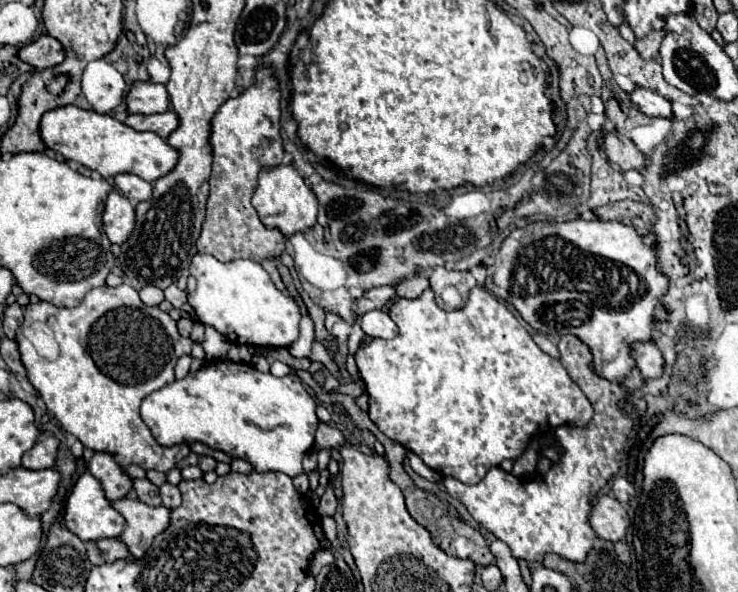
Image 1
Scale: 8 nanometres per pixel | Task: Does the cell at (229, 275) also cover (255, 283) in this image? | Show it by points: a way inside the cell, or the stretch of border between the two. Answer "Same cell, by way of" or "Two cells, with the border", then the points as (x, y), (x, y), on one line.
Same cell, by way of (242, 284)

